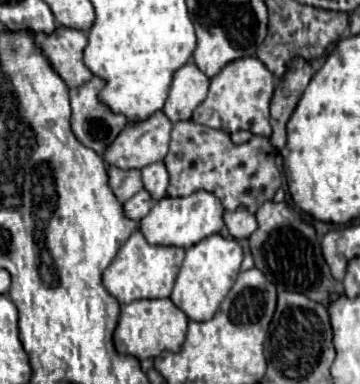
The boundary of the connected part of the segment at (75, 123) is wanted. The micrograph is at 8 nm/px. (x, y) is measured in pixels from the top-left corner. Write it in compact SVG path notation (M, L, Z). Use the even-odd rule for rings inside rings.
M92 77L88 83L70 89L72 105L72 131L80 143L96 151L98 155L116 139L116 135L128 123L124 115L112 113L98 101L98 93L104 87L100 77Z

